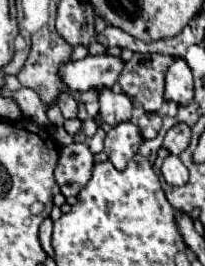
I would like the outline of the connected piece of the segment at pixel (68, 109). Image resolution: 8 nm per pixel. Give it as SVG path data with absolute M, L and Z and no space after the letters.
M62 93L60 95L58 107L60 107L64 119L76 119L76 115L78 115L78 103L68 93Z

